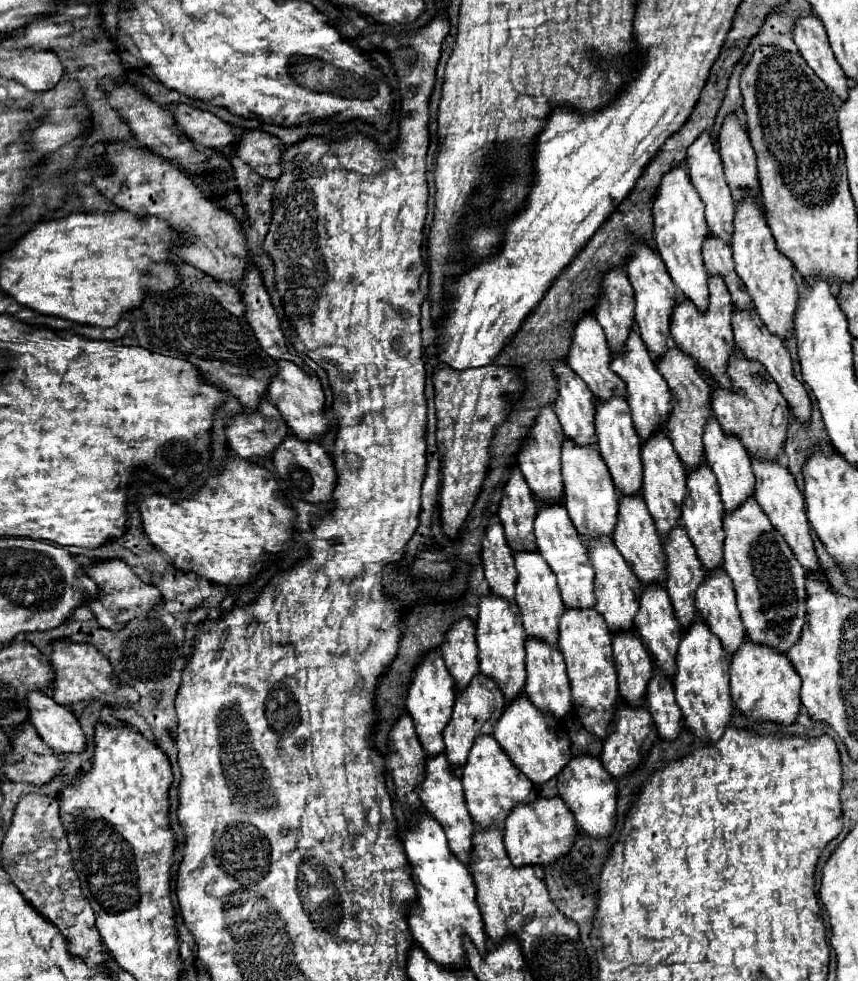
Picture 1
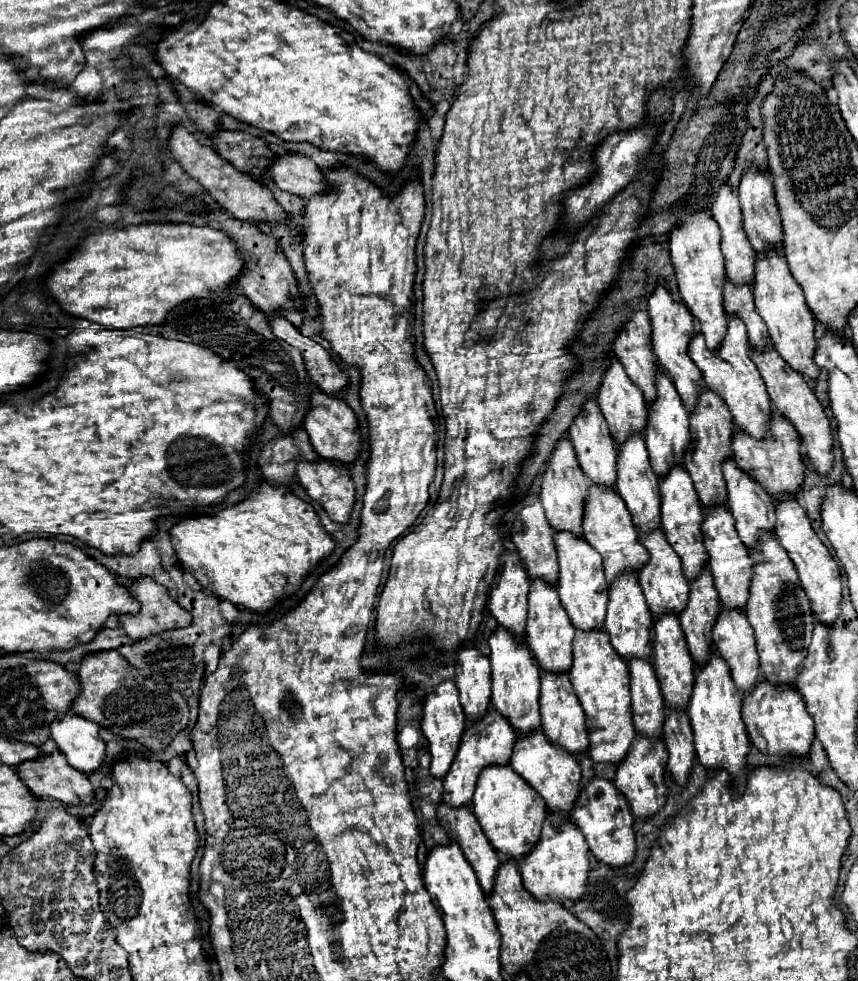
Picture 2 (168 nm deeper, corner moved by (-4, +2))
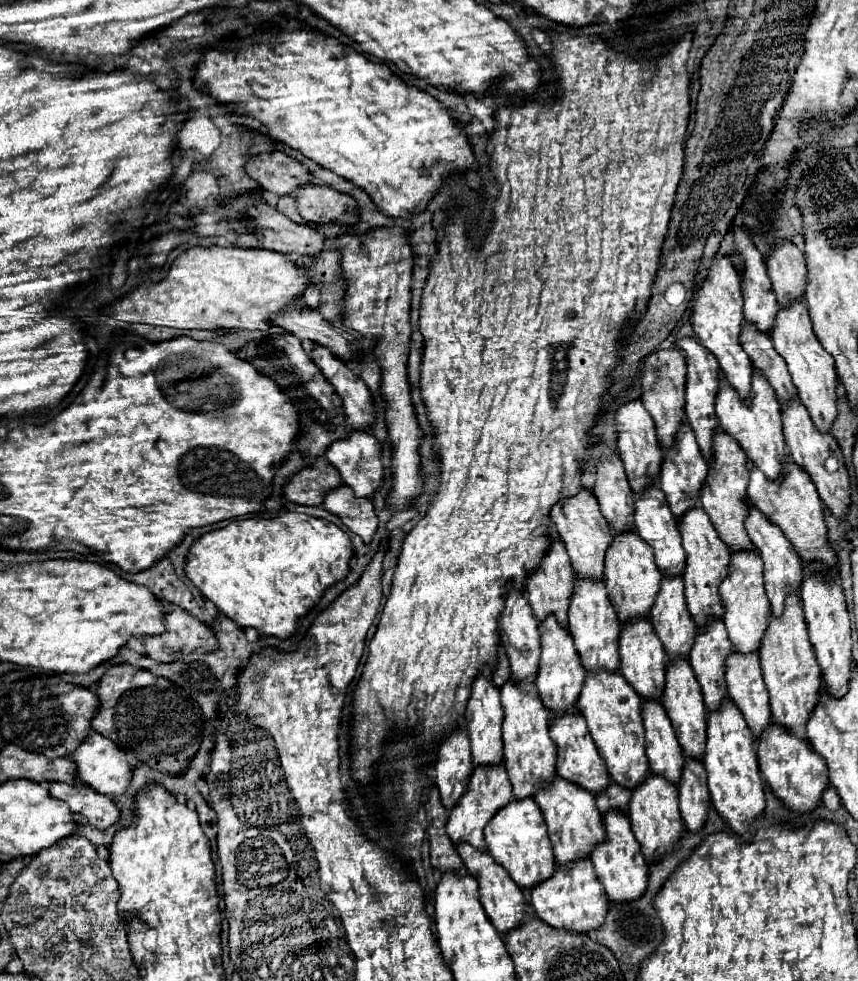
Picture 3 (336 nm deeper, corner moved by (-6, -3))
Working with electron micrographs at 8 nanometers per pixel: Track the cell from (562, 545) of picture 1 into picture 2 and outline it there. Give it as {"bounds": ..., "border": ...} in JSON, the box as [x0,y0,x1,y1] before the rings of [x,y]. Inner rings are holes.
{"bounds":[554,532,608,630],"border":[[[556,532],[554,540],[560,562],[558,596],[564,610],[570,616],[570,622],[578,630],[602,630],[608,606],[608,584],[604,578],[602,556],[586,540],[580,540],[570,532]]]}

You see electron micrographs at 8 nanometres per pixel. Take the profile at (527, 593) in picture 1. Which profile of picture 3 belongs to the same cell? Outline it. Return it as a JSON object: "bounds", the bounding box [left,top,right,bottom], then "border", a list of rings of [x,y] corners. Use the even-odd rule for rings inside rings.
{"bounds":[536,615,584,713],"border":[[[548,615],[544,621],[540,621],[540,643],[542,643],[542,655],[536,675],[538,693],[542,693],[542,701],[546,701],[546,707],[554,713],[564,713],[576,707],[578,693],[582,689],[584,681],[584,667],[580,661],[580,655],[574,647],[574,641],[566,627],[562,627],[554,615]]]}

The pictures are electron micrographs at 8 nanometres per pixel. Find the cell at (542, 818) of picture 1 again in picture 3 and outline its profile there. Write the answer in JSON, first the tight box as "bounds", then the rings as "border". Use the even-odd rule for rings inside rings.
{"bounds":[530,857,608,933],"border":[[[580,857],[566,865],[556,865],[552,877],[534,885],[530,889],[530,905],[534,913],[550,927],[568,927],[578,933],[588,933],[596,929],[606,917],[608,897],[604,897],[604,887],[594,873],[594,865],[588,857]]]}

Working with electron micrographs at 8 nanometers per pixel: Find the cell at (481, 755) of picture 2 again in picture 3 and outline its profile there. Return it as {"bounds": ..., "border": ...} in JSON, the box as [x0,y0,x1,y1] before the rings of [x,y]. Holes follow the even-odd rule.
{"bounds":[446,761,514,849],"border":[[[504,761],[498,763],[498,765],[476,765],[472,775],[470,775],[470,781],[468,781],[468,789],[466,793],[460,797],[460,801],[450,809],[450,817],[448,817],[448,823],[446,823],[446,833],[450,835],[450,839],[454,843],[460,843],[460,841],[468,841],[470,845],[478,847],[478,849],[486,849],[486,843],[484,843],[484,825],[486,821],[490,821],[490,817],[502,807],[506,805],[506,801],[512,801],[514,793],[512,793],[512,783],[508,779],[508,771],[506,771],[506,765]]]}

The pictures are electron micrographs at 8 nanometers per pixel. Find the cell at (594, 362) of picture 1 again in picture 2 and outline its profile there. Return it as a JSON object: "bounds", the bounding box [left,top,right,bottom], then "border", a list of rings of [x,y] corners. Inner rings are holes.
{"bounds":[598,354,648,444],"border":[[[610,354],[610,364],[604,374],[600,392],[598,392],[598,404],[610,426],[610,432],[612,432],[612,438],[616,440],[616,444],[620,444],[620,440],[624,440],[624,436],[628,436],[628,432],[640,432],[640,434],[644,432],[644,420],[648,420],[648,408],[646,408],[642,390],[636,384],[632,384],[632,380],[624,372],[624,366],[620,364],[620,360],[612,354]]]}

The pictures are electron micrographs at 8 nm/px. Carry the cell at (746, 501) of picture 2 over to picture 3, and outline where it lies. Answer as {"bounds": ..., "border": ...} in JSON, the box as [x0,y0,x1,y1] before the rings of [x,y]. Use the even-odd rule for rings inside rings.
{"bounds":[744,503,802,615],"border":[[[752,503],[750,505],[750,513],[744,521],[746,533],[754,545],[754,549],[760,553],[762,561],[764,561],[764,583],[766,583],[766,595],[770,599],[772,611],[778,615],[782,613],[782,605],[784,605],[784,597],[790,589],[798,591],[798,581],[802,581],[802,559],[798,557],[796,549],[790,545],[790,541],[786,539],[786,535],[782,533],[782,529],[778,525],[774,525],[760,509],[756,509]]]}

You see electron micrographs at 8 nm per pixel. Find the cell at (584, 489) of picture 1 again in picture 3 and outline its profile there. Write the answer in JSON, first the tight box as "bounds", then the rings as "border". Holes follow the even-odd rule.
{"bounds":[604,529,662,623],"border":[[[626,529],[626,531],[614,535],[610,549],[606,551],[604,579],[606,579],[608,597],[614,605],[620,621],[626,623],[634,617],[646,617],[650,613],[654,597],[660,589],[662,571],[654,563],[652,549],[638,537],[638,533],[634,533],[632,529]]]}

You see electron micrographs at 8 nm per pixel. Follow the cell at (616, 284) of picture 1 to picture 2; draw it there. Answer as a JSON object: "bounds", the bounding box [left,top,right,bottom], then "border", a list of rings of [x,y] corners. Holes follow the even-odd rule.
{"bounds":[614,312,660,404],"border":[[[636,312],[614,340],[614,354],[626,368],[630,380],[644,392],[646,404],[656,400],[656,368],[660,362],[652,356],[652,328],[646,312]]]}

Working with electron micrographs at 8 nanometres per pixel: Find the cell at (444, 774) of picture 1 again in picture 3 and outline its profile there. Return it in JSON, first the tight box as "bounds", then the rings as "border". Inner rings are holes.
{"bounds":[456,843,528,935],"border":[[[458,843],[456,845],[456,851],[460,853],[460,857],[462,857],[468,873],[474,875],[474,879],[478,881],[482,907],[484,907],[486,915],[490,917],[492,925],[496,925],[498,933],[504,935],[506,931],[518,927],[522,923],[522,919],[524,919],[524,913],[526,913],[528,905],[526,905],[524,895],[522,895],[522,889],[508,877],[508,871],[502,865],[498,865],[494,861],[494,857],[488,855],[488,851],[480,851],[480,849],[472,847],[470,843]]]}

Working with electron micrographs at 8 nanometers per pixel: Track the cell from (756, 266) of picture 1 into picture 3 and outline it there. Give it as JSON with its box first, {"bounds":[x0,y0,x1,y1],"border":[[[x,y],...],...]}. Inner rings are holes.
{"bounds":[770,301,836,431],"border":[[[794,301],[788,307],[780,307],[774,319],[774,327],[770,329],[770,337],[776,353],[786,361],[792,381],[798,389],[800,401],[804,401],[812,421],[820,431],[830,431],[830,425],[836,417],[836,369],[834,359],[822,349],[820,341],[812,331],[812,321],[808,317],[808,309],[804,301]]]}

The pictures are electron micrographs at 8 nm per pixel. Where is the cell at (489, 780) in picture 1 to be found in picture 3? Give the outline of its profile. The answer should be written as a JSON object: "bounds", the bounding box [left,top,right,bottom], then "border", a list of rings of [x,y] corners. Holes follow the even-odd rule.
{"bounds":[484,797,556,889],"border":[[[532,797],[512,799],[502,809],[498,809],[498,813],[494,813],[494,817],[484,827],[484,839],[490,855],[498,859],[498,863],[510,873],[510,877],[520,887],[530,889],[538,881],[550,877],[550,873],[554,871],[556,859],[548,839],[544,815]]]}

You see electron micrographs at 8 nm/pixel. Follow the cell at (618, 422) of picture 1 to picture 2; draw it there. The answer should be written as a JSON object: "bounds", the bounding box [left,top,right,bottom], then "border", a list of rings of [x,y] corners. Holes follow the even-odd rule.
{"bounds":[618,434,660,532],"border":[[[632,434],[622,446],[618,446],[618,494],[626,502],[626,508],[632,514],[634,526],[640,532],[652,532],[660,528],[660,490],[658,476],[654,474],[648,462],[648,450],[640,434]]]}

